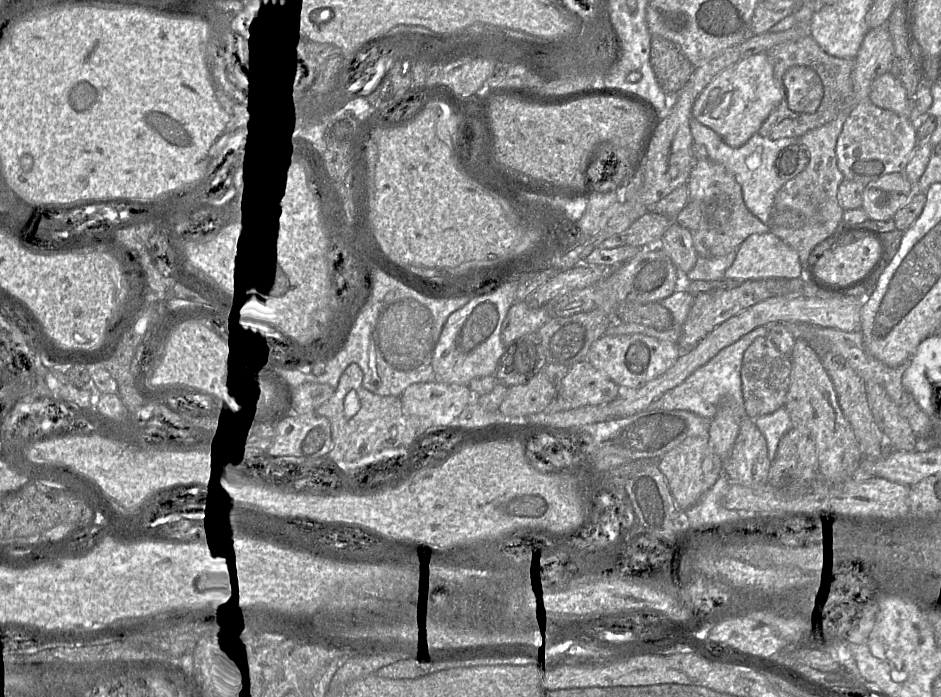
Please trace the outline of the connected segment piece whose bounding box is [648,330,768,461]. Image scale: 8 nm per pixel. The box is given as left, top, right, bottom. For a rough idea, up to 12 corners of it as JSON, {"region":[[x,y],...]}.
{"region":[[750,331],[720,350],[651,407],[711,419],[722,458],[747,416],[743,356]]}

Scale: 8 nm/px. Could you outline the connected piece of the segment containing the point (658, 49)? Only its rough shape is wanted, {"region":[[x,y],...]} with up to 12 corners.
{"region":[[652,35],[650,64],[665,93],[695,69],[675,43]]}

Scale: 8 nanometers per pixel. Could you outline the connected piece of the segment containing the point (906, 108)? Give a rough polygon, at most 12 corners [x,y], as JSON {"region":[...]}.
{"region":[[892,72],[874,80],[875,106],[913,119],[909,95]]}

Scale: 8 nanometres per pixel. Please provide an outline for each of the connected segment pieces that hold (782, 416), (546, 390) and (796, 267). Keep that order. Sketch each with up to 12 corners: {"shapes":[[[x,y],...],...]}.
{"shapes":[[[782,406],[755,418],[773,461],[781,438],[794,426]],[[544,372],[508,387],[499,411],[508,417],[544,412],[555,397]],[[772,231],[750,235],[724,278],[809,278]]]}

